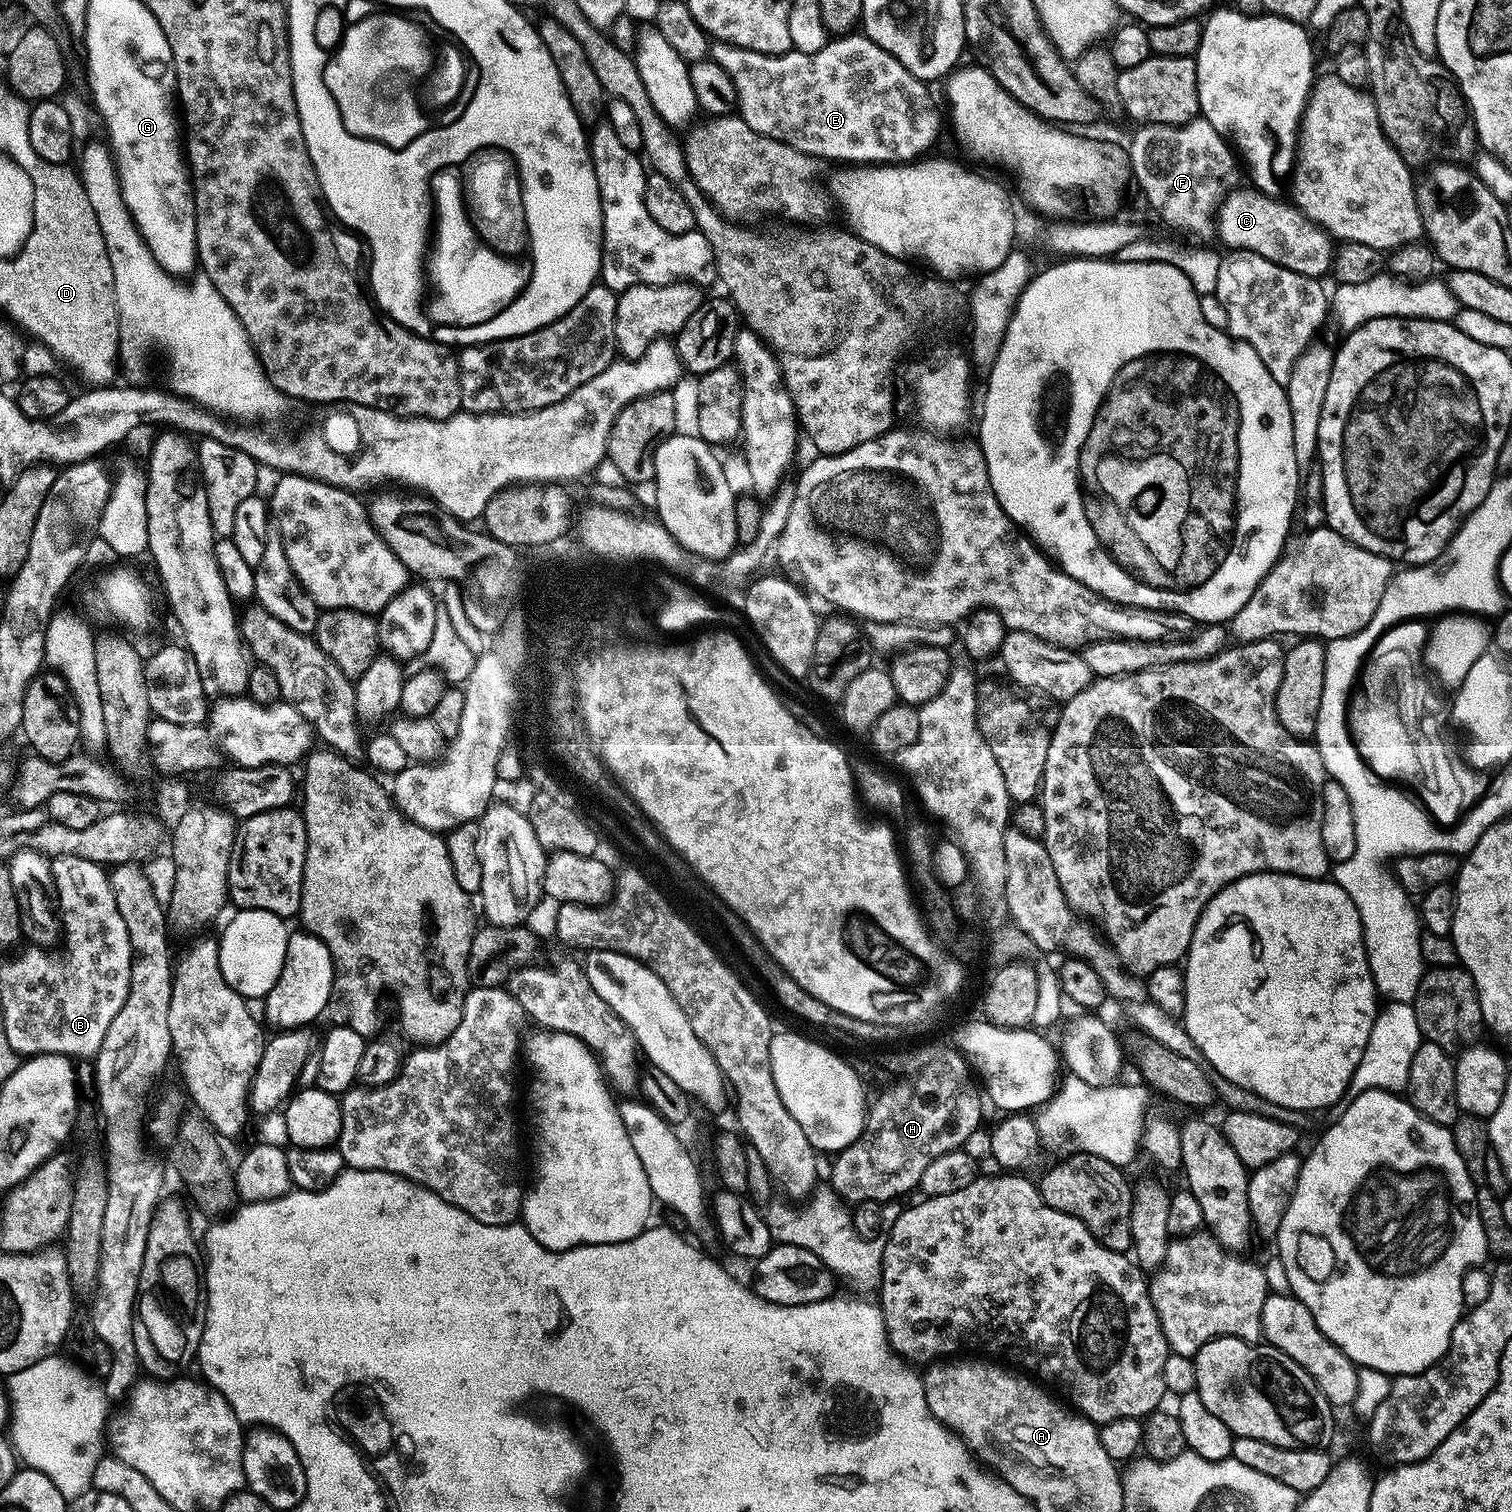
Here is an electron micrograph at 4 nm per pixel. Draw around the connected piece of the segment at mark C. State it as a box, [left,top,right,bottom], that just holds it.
[1214,186,1334,278]

